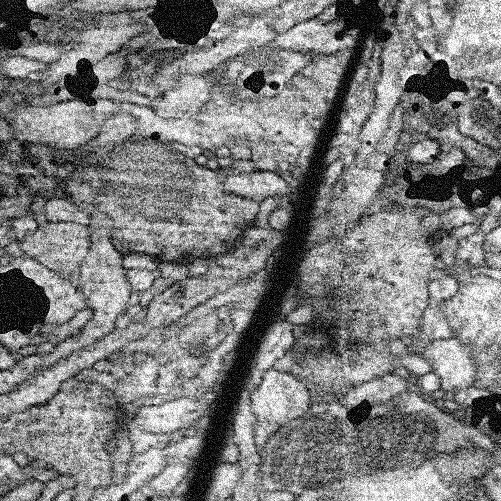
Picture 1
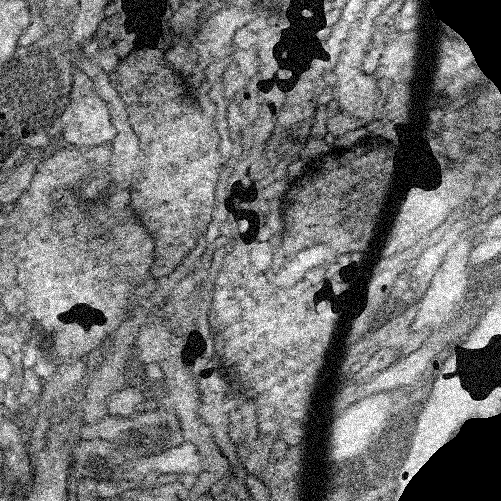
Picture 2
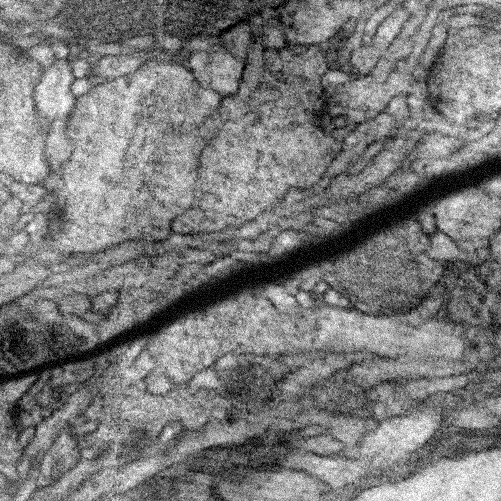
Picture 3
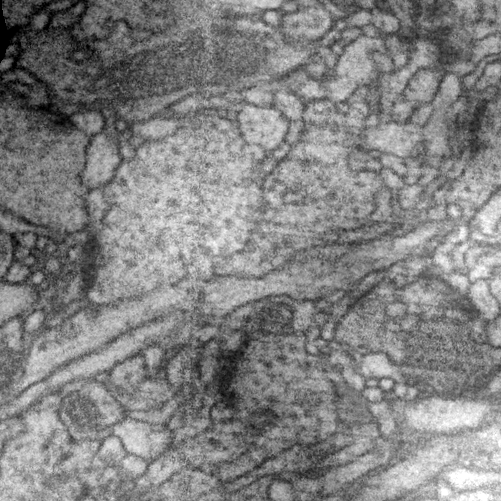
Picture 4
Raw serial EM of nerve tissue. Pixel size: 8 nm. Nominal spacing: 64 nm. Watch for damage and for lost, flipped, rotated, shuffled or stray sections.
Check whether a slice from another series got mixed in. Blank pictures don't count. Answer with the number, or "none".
none

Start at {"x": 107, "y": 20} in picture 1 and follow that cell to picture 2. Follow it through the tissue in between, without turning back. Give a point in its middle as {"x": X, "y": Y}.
{"x": 396, "y": 334}

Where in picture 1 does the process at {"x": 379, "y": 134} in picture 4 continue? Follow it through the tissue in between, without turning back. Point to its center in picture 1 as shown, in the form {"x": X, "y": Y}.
{"x": 167, "y": 417}

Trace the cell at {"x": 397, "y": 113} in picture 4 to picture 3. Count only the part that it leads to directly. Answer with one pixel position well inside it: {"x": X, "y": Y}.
{"x": 363, "y": 59}

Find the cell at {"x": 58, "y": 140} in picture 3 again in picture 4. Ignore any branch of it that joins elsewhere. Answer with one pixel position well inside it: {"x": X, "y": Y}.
{"x": 96, "y": 204}

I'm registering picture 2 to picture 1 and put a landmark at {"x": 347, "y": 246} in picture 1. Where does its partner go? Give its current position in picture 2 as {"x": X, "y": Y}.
{"x": 122, "y": 283}

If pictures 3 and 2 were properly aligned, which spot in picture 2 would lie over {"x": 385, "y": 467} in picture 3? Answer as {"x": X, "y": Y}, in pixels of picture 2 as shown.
{"x": 445, "y": 337}

